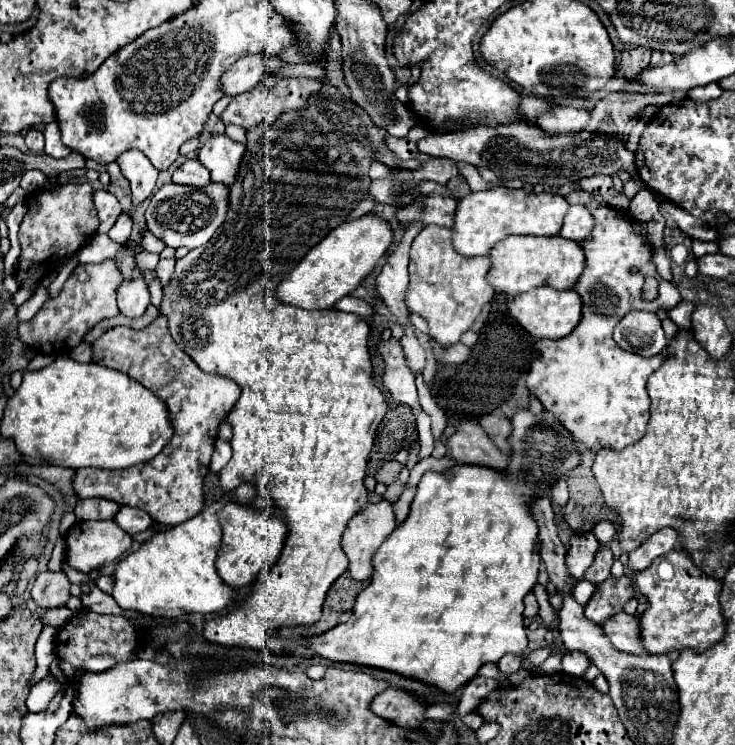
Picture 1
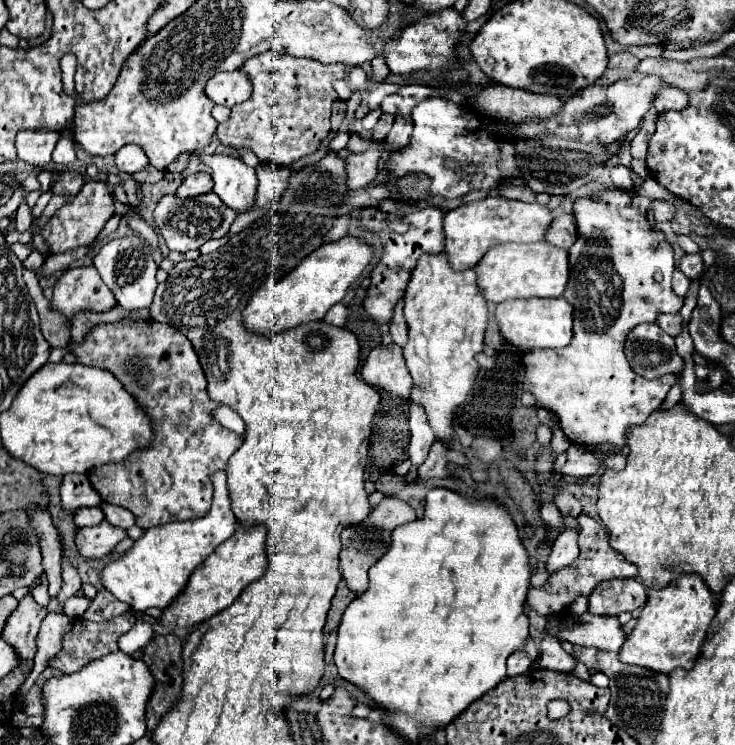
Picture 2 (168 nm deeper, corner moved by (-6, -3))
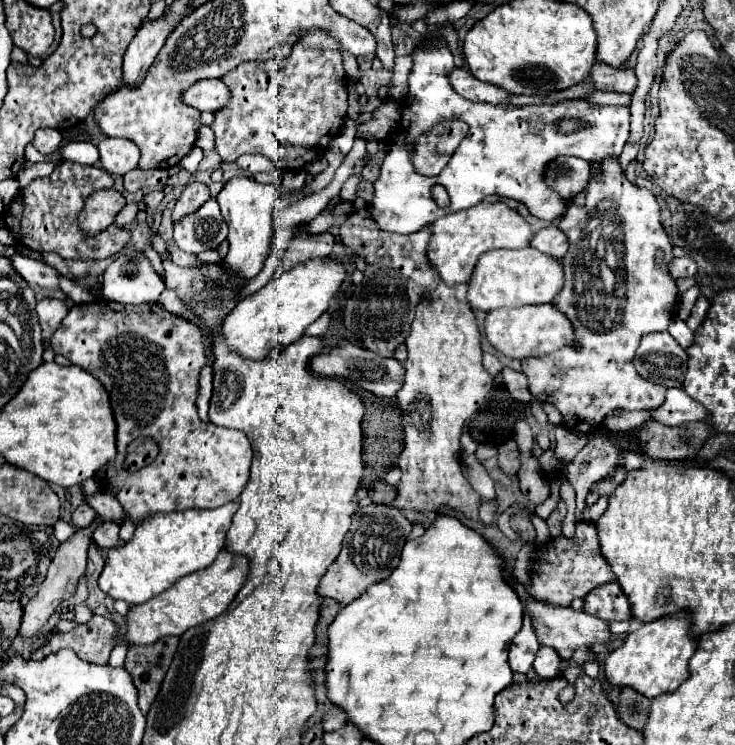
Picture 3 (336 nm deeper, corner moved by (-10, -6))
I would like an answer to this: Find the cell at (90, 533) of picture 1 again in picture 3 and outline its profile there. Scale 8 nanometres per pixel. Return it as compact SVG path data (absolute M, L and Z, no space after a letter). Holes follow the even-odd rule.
M102 523L102 525L94 531L94 543L96 543L98 547L106 547L106 549L116 547L118 541L120 541L118 529L120 529L118 523Z

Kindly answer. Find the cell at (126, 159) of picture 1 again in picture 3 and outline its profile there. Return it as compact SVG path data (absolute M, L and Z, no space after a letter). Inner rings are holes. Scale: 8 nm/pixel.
M106 137L98 143L98 150L102 155L102 159L100 159L102 167L114 175L124 175L124 173L136 169L138 159L140 159L138 145L128 139Z

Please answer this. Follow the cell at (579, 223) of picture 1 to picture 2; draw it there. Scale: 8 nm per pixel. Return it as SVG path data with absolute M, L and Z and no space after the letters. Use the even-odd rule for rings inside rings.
M572 212L558 214L552 222L552 226L548 228L546 242L568 250L574 246L574 240L578 240L578 232L574 228L574 214Z

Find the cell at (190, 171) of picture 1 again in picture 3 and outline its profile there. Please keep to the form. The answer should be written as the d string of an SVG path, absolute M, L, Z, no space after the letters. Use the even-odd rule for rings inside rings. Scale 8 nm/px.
M190 183L180 199L176 201L174 209L172 209L172 223L178 223L178 219L184 219L186 215L198 211L206 201L210 199L210 191L204 183Z

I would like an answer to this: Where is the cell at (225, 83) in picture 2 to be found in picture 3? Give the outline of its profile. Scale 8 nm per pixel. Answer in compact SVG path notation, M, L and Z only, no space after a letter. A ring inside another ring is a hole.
M204 79L194 83L190 89L182 93L182 103L198 109L198 111L218 111L230 99L230 91L218 79Z

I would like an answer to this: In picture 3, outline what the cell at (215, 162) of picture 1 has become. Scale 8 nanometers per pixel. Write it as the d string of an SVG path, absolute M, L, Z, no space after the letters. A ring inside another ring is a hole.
M325 158L317 160L313 163L306 165L303 170L298 172L287 171L284 174L280 187L276 185L262 185L254 179L248 179L248 177L236 177L236 179L230 179L224 189L220 191L220 195L216 197L216 201L220 203L220 209L222 209L222 215L224 215L224 221L228 223L228 241L230 241L230 249L226 253L226 257L222 259L222 267L234 275L242 275L242 279L252 279L256 277L262 267L264 267L264 261L268 259L270 255L270 245L272 245L272 213L274 209L278 207L278 195L282 189L298 189L302 186L297 184L304 184L304 172L313 176L318 175L320 172L328 167L328 161Z

